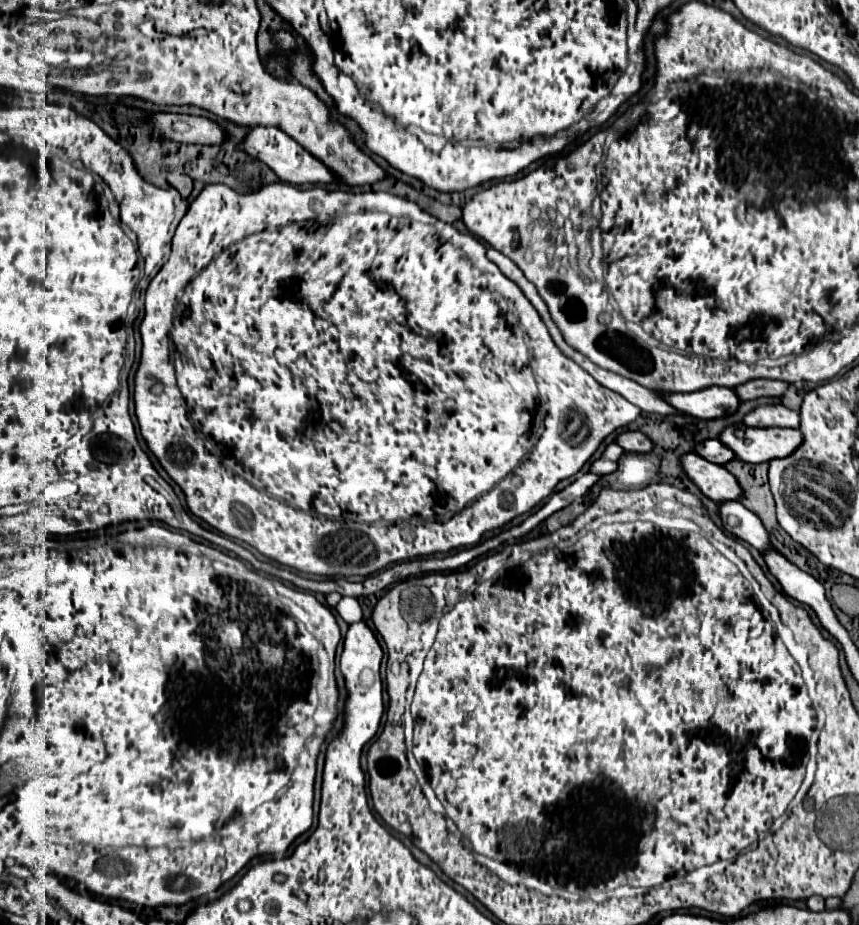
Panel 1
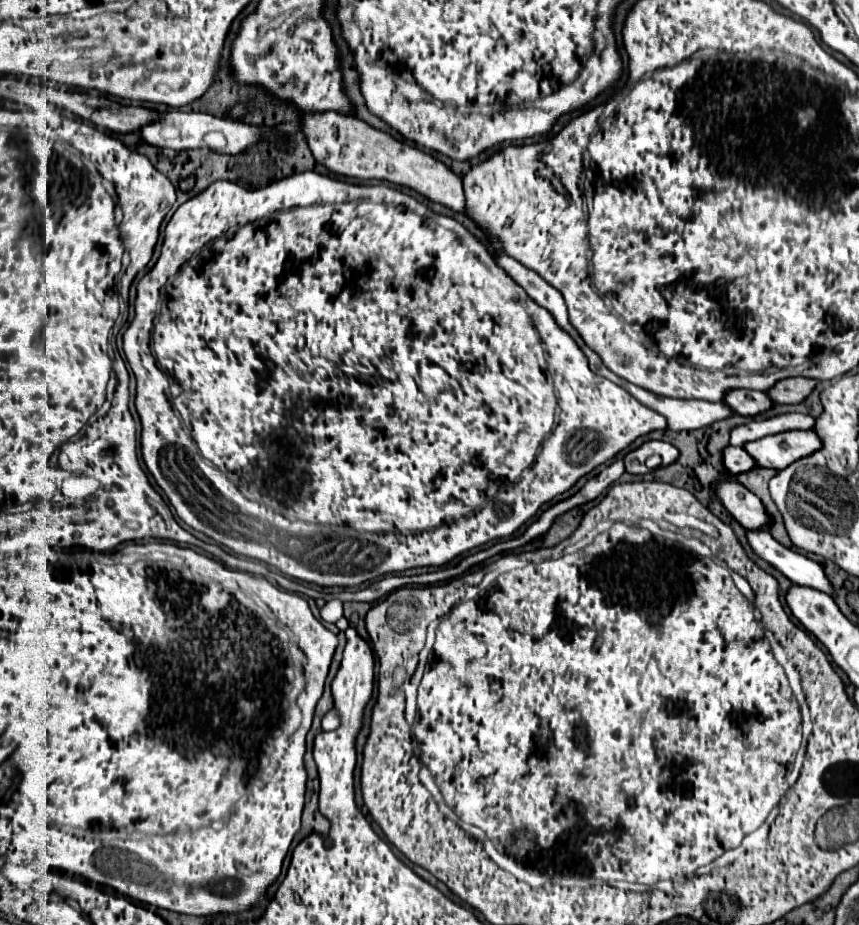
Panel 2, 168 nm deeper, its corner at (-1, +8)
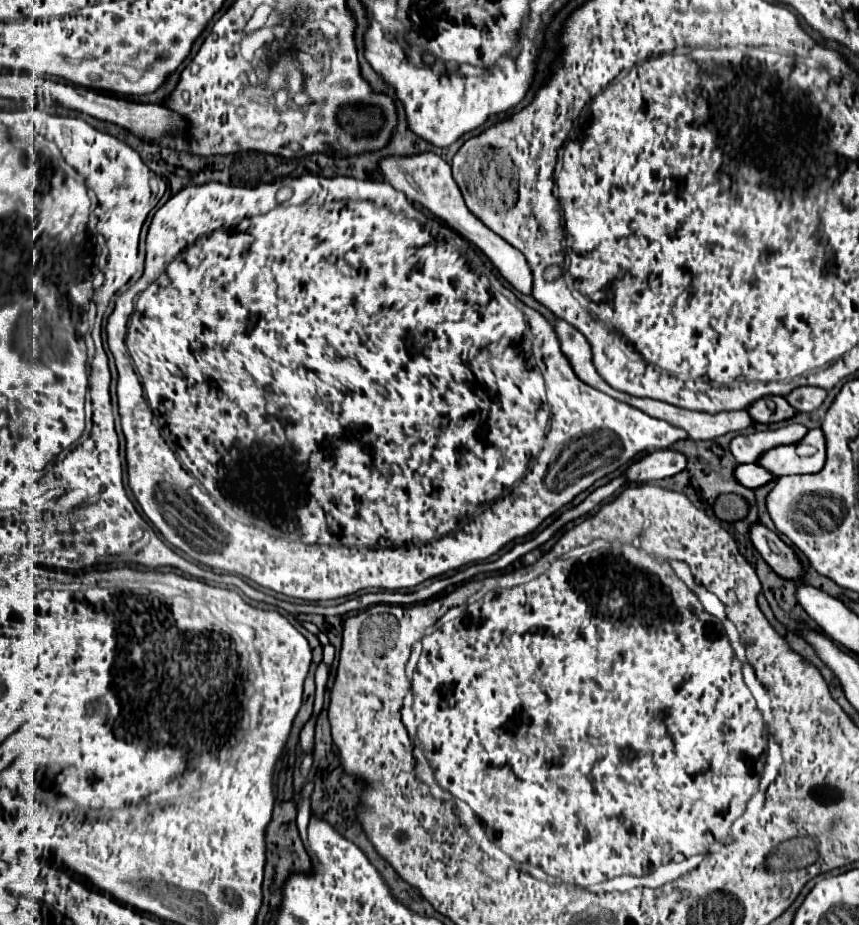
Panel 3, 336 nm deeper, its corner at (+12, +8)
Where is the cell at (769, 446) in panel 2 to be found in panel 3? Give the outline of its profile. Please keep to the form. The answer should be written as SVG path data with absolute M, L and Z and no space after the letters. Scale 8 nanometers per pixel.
M809 430L803 442L793 446L777 446L759 458L759 464L775 476L815 474L825 464L823 430Z

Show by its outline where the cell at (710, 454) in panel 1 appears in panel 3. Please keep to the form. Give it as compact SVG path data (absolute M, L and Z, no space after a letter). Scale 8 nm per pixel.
M739 464L739 466L735 468L735 476L737 476L737 480L739 480L745 488L751 488L751 490L755 490L755 488L759 488L759 486L765 486L765 484L777 480L773 474L769 474L767 470L763 470L763 468L757 466L757 464Z

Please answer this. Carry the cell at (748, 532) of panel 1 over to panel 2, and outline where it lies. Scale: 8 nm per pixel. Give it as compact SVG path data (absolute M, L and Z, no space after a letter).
M744 530L744 532L746 532L746 540L752 546L752 550L762 560L778 568L784 576L788 576L794 584L812 586L832 596L832 586L826 580L824 570L820 568L818 562L802 556L800 552L788 550L778 540L774 540L772 534L766 530Z

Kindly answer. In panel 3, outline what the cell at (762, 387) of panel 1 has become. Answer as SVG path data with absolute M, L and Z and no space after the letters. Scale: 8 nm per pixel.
M803 386L793 390L785 400L799 412L815 412L827 398L827 390L815 386Z

